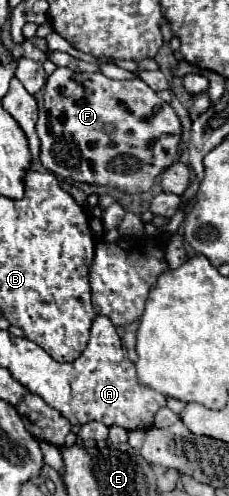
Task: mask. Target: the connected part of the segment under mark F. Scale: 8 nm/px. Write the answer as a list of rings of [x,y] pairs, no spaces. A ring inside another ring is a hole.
[[[57,68],[45,84],[43,106],[39,108],[37,136],[41,140],[41,164],[61,178],[87,184],[113,186],[129,194],[145,192],[155,178],[177,160],[181,142],[181,122],[175,110],[163,102],[143,80],[111,80],[101,72],[73,72]]]

